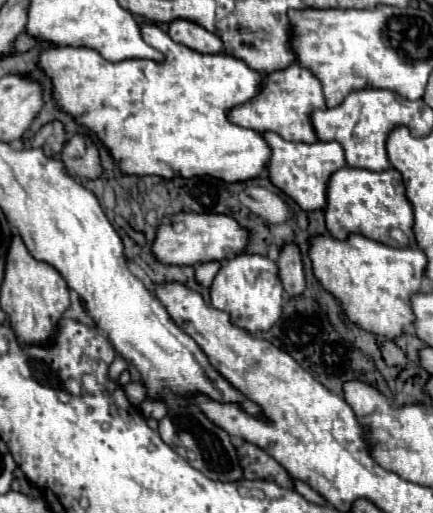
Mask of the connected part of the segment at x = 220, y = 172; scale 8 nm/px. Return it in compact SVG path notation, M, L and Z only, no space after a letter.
M144 24L142 26L142 34L146 38L148 44L154 44L156 50L160 50L166 58L164 62L154 62L154 60L124 60L124 62L108 62L104 60L96 50L88 50L88 48L62 48L62 46L56 46L56 48L50 48L50 50L42 50L40 52L40 66L44 68L44 72L52 78L52 84L54 84L54 96L56 96L56 102L58 106L72 114L76 118L78 124L90 128L92 132L96 132L100 136L100 140L106 144L106 148L110 150L112 158L118 162L120 170L124 174L138 174L138 176L146 176L146 174L156 174L156 176L162 176L162 178L176 178L176 176L182 176L182 178L192 178L192 176L214 176L214 178L222 178L224 182L244 182L244 180L252 180L256 178L260 172L266 170L268 166L268 160L272 156L272 150L268 146L268 142L264 140L264 136L260 132L254 132L254 130L248 130L248 128L242 128L242 126L236 126L228 120L228 112L234 108L234 106L240 106L240 104L246 104L250 102L260 90L262 90L262 84L266 80L266 74L250 68L244 60L238 60L234 56L228 56L224 52L218 52L218 54L200 54L184 44L178 44L174 42L164 30L160 30L156 24Z

